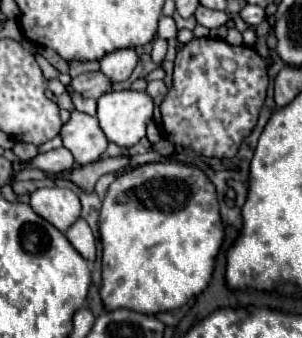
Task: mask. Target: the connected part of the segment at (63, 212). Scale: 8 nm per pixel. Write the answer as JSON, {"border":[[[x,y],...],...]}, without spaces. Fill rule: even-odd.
{"border":[[[67,187],[37,189],[31,193],[31,209],[59,231],[67,231],[67,227],[71,227],[81,215],[79,197]]]}

